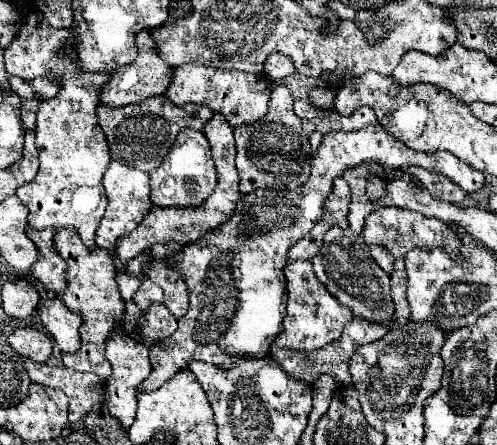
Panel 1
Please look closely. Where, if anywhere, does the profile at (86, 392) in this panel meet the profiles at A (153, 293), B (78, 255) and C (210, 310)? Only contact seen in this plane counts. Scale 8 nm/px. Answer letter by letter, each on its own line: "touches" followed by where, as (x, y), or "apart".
A: apart
B: touches (83, 371)
C: apart

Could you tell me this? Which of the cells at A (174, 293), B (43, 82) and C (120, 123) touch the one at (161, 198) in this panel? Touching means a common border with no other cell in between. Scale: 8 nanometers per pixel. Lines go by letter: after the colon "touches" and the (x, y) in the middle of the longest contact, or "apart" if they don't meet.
A: apart
B: apart
C: touches (173, 143)

